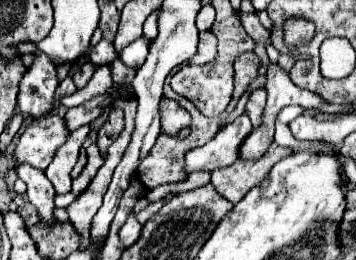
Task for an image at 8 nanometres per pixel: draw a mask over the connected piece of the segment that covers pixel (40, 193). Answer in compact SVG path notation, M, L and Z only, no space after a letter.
M22 164L22 168L16 168L16 174L20 180L26 182L28 186L28 202L36 208L40 222L46 226L54 226L56 218L54 218L54 186L52 182L46 178L44 170L36 170L30 168L28 164Z

